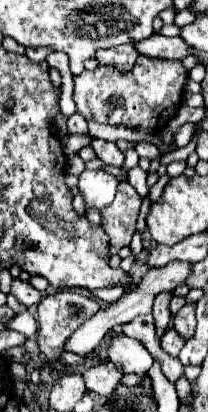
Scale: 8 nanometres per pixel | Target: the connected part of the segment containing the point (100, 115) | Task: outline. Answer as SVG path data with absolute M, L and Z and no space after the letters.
M140 56L134 68L126 74L120 74L114 66L98 66L92 72L84 70L74 78L74 102L86 120L110 126L144 126L150 130L162 130L182 104L186 80L188 70L180 60Z

